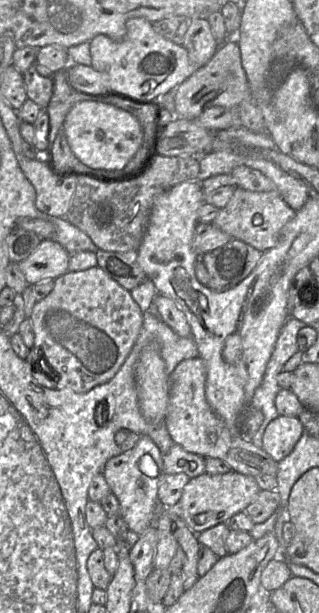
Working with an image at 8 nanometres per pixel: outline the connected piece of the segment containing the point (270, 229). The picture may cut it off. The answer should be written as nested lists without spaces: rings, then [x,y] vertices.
[[[236,187],[227,205],[219,209],[211,223],[229,234],[232,239],[239,239],[264,252],[277,245],[282,228],[295,213],[277,190],[255,192]]]

